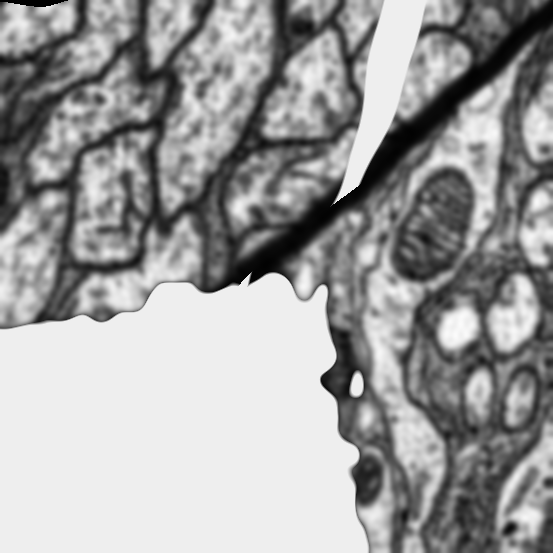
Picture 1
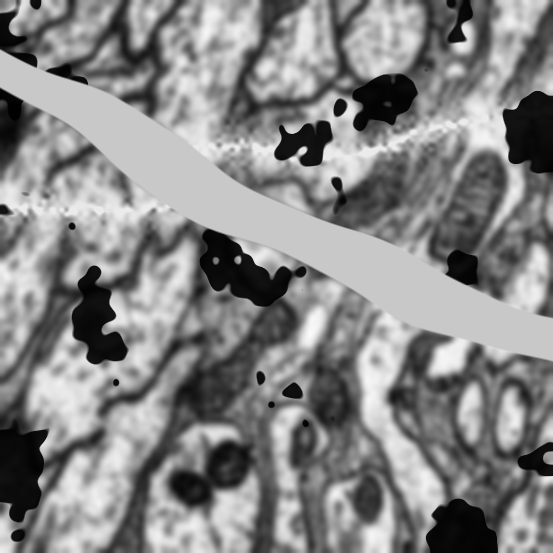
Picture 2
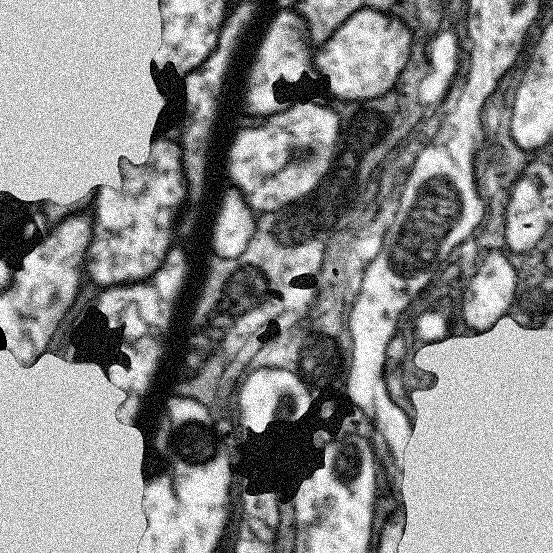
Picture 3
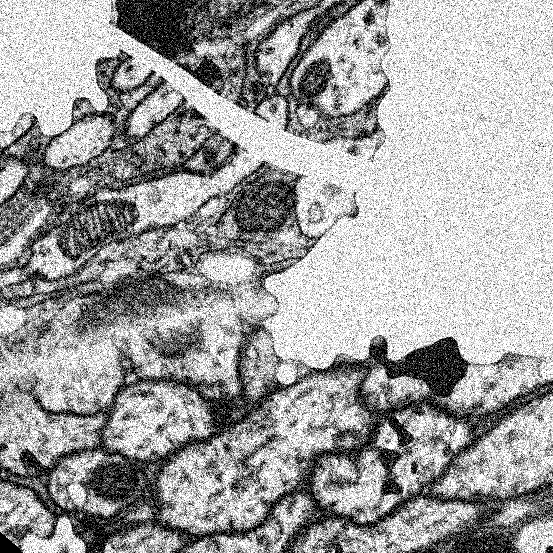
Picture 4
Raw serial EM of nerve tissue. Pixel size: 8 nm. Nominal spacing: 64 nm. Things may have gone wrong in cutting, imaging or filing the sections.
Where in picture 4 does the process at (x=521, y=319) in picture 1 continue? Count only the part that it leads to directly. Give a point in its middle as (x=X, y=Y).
(x=75, y=145)

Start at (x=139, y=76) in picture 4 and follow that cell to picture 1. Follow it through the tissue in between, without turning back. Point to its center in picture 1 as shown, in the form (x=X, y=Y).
(x=521, y=398)

